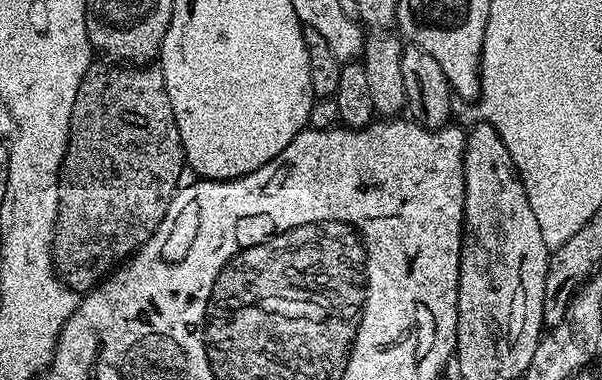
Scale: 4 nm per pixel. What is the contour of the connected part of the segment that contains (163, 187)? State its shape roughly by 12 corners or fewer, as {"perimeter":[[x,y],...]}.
{"perimeter":[[93,68],[57,181],[53,270],[97,287],[186,171],[165,79]]}

